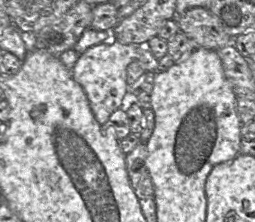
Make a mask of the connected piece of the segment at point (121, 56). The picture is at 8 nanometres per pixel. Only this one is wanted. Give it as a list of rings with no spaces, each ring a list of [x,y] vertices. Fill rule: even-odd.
[[[109,38],[88,48],[78,56],[72,69],[72,76],[84,90],[91,110],[101,125],[104,125],[116,110],[127,103],[127,67],[133,61],[138,61],[145,71],[157,72],[159,61],[153,56],[147,45],[122,44],[116,39]]]

